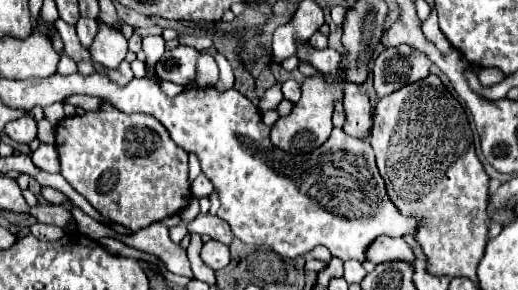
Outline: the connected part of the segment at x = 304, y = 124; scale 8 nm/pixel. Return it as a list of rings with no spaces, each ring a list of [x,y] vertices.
[[[313,76],[305,78],[301,84],[301,100],[293,106],[289,116],[281,116],[271,126],[271,142],[275,148],[281,148],[283,152],[295,154],[295,152],[311,152],[313,148],[323,146],[323,142],[331,134],[331,114],[333,114],[333,102],[343,98],[341,86],[335,82],[333,76]]]

